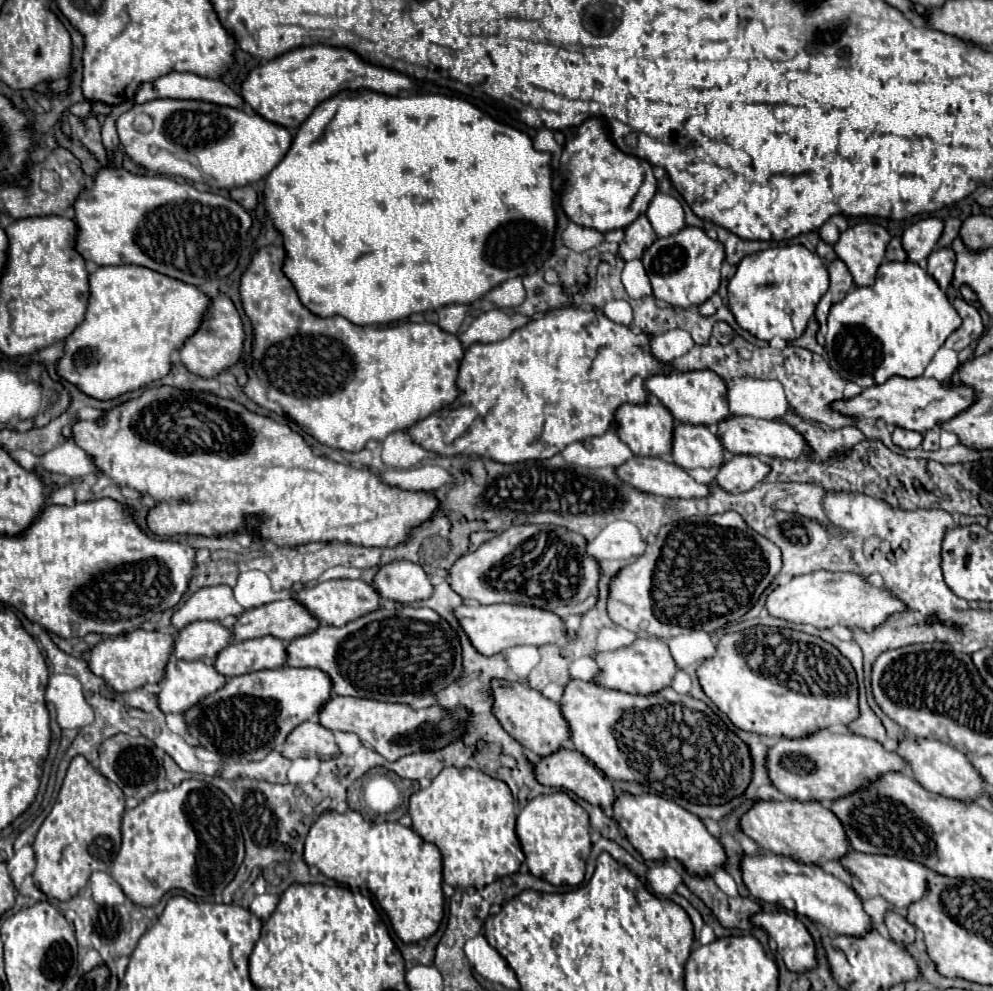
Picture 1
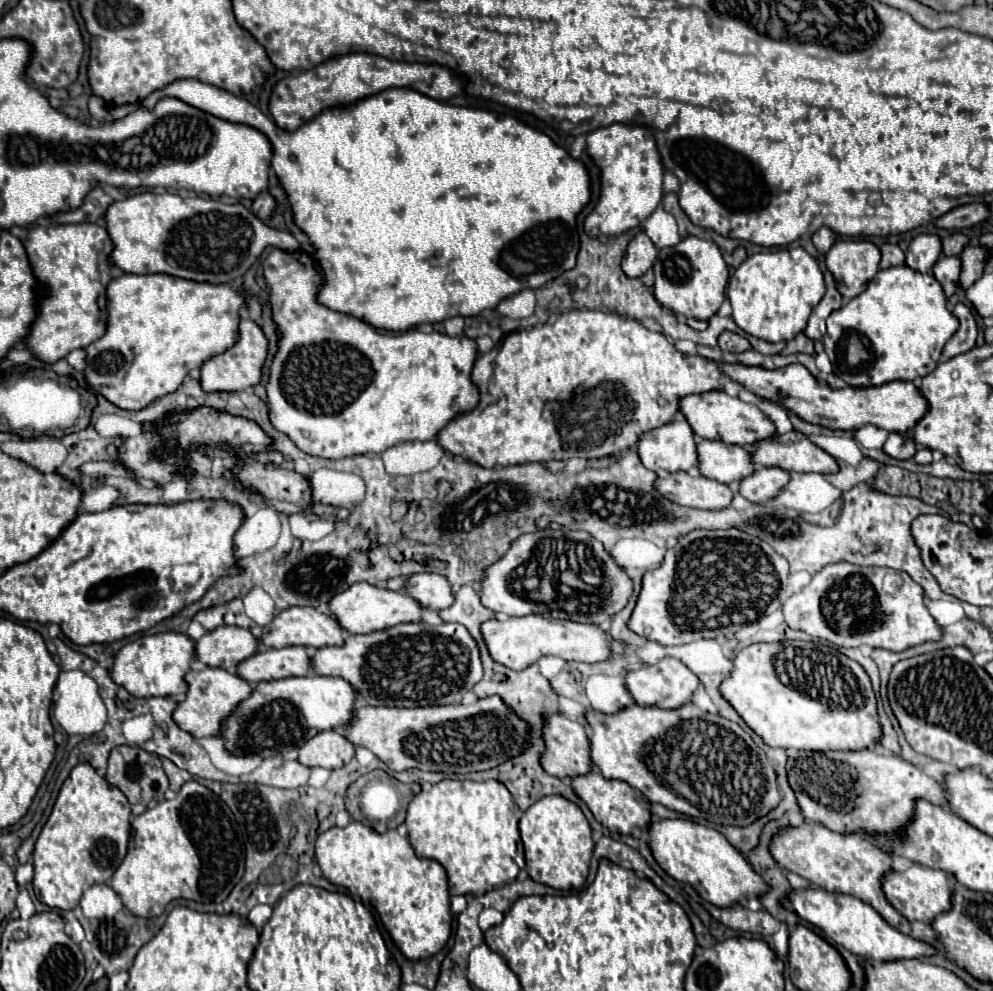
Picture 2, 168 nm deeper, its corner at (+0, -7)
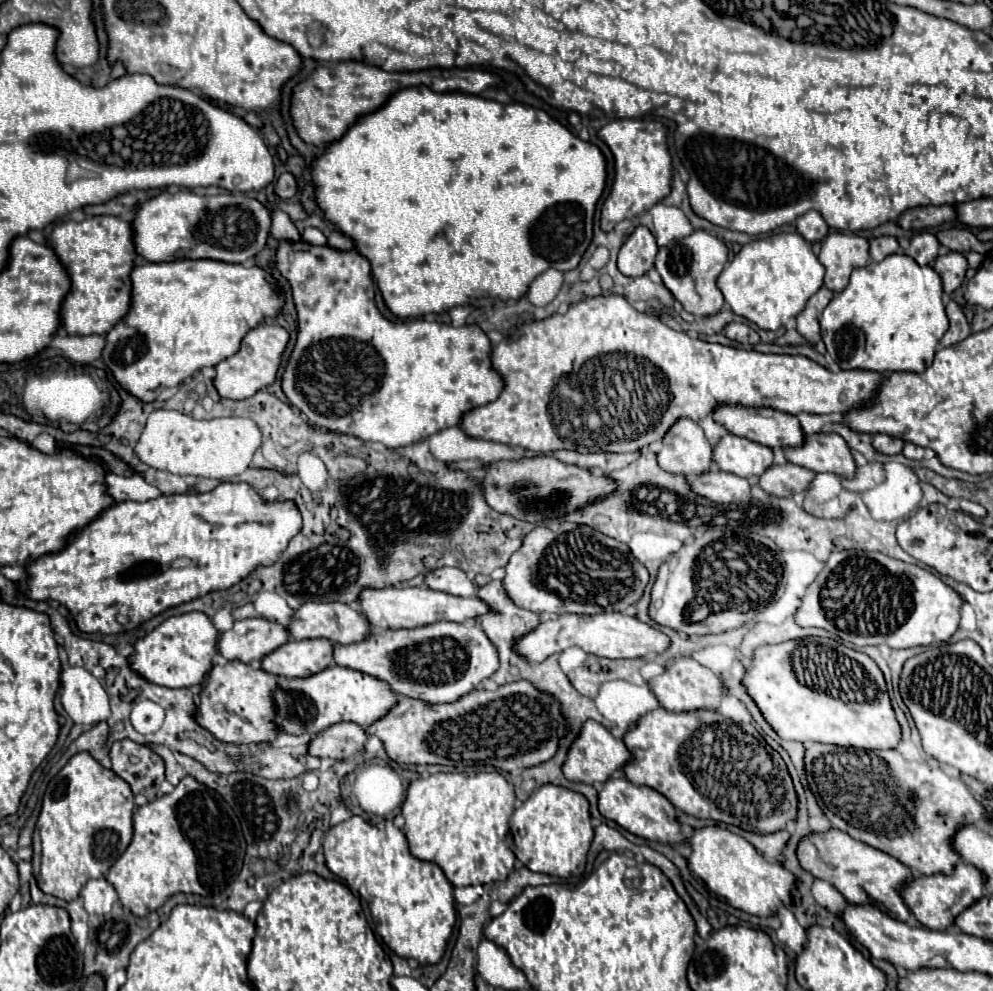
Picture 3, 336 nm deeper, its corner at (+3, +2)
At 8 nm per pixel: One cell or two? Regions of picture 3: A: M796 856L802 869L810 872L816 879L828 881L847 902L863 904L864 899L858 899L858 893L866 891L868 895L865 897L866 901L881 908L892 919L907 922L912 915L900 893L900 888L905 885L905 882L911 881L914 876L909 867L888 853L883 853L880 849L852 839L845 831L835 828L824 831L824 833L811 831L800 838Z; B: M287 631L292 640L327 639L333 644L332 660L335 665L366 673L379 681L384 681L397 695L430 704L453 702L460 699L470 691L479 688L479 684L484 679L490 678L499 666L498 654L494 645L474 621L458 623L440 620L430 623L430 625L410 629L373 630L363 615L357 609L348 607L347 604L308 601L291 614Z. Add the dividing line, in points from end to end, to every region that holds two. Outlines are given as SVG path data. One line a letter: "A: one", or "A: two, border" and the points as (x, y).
A: one
B: two, border (372, 629), (359, 641), (348, 644), (333, 644)

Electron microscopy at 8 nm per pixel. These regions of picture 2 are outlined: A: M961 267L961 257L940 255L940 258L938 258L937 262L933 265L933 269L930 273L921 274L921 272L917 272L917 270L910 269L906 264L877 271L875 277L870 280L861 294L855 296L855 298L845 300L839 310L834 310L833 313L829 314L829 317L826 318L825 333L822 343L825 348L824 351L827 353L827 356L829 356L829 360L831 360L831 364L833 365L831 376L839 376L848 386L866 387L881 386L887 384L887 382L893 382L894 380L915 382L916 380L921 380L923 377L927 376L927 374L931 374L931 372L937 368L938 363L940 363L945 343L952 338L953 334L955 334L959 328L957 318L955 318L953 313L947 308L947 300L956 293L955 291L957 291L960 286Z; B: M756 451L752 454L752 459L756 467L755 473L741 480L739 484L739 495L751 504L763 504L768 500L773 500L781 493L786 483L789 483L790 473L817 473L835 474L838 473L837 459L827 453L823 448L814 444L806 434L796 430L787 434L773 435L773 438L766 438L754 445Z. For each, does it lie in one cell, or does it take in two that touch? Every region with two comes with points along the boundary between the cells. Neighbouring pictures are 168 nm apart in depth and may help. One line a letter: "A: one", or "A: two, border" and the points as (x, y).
A: two, border (931, 272), (931, 275), (942, 287), (942, 292), (947, 298)
B: two, border (756, 469), (760, 466), (778, 466), (789, 473)

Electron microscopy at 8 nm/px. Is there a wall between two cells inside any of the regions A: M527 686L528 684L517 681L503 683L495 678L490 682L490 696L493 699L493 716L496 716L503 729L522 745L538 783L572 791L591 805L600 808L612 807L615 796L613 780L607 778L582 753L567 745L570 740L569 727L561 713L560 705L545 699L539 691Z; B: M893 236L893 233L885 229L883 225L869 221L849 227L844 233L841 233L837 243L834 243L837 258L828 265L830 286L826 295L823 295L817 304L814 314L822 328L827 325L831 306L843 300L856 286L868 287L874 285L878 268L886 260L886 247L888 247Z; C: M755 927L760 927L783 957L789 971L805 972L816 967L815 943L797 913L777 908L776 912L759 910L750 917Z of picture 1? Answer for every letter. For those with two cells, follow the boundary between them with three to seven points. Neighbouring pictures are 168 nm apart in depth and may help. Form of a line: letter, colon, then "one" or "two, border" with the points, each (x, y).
A: two, border (566, 745), (559, 746), (545, 756), (527, 754)
B: two, border (837, 258), (848, 269), (856, 285)
C: one

